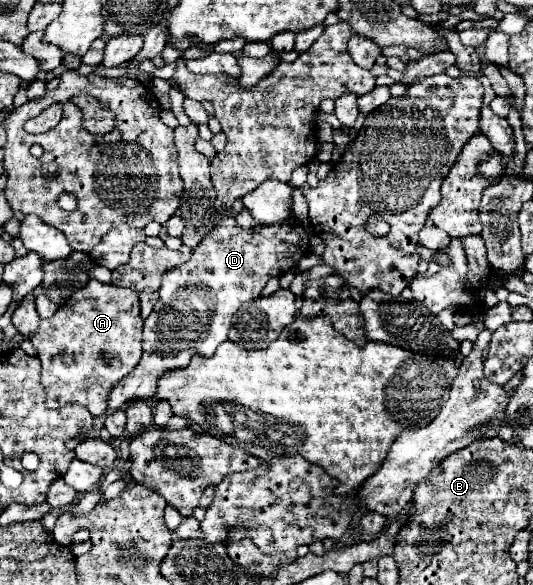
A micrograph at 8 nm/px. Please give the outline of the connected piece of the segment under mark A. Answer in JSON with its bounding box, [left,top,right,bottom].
[32,280,142,416]

